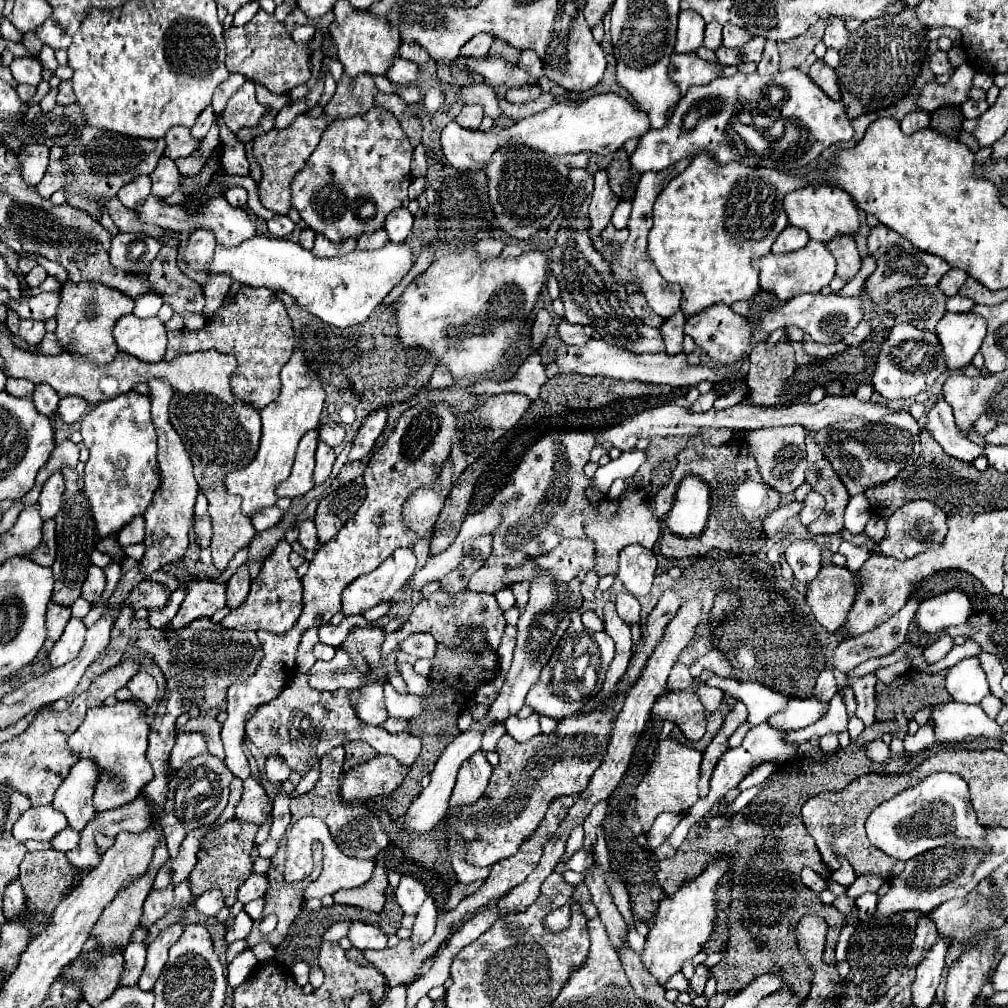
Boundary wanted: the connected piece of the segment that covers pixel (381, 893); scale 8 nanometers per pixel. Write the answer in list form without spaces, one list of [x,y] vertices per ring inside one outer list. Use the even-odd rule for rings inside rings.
[[[377,864],[373,876],[363,886],[351,890],[337,890],[333,900],[337,904],[349,904],[371,912],[381,912],[385,904],[385,888],[387,888],[387,872],[381,864]]]

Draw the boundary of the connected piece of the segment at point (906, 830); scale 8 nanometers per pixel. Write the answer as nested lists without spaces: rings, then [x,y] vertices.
[[[937,772],[917,786],[879,804],[867,818],[865,828],[873,846],[903,862],[941,846],[949,846],[953,850],[973,848],[985,854],[991,850],[985,842],[985,826],[977,822],[977,814],[971,806],[967,782],[949,772]]]

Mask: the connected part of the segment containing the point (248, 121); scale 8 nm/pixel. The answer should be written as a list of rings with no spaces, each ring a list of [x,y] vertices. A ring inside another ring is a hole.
[[[247,80],[237,94],[227,102],[227,108],[223,112],[223,122],[227,128],[237,134],[241,128],[255,128],[265,114],[265,106],[261,106],[255,100],[255,84]]]

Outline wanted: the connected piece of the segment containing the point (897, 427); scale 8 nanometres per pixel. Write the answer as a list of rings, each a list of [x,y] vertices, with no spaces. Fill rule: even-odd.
[[[901,410],[885,416],[879,422],[865,422],[863,418],[853,418],[831,424],[815,434],[815,442],[825,448],[833,470],[839,474],[849,494],[859,494],[871,486],[895,478],[899,470],[913,464],[911,454],[919,450],[919,426],[907,410]]]

